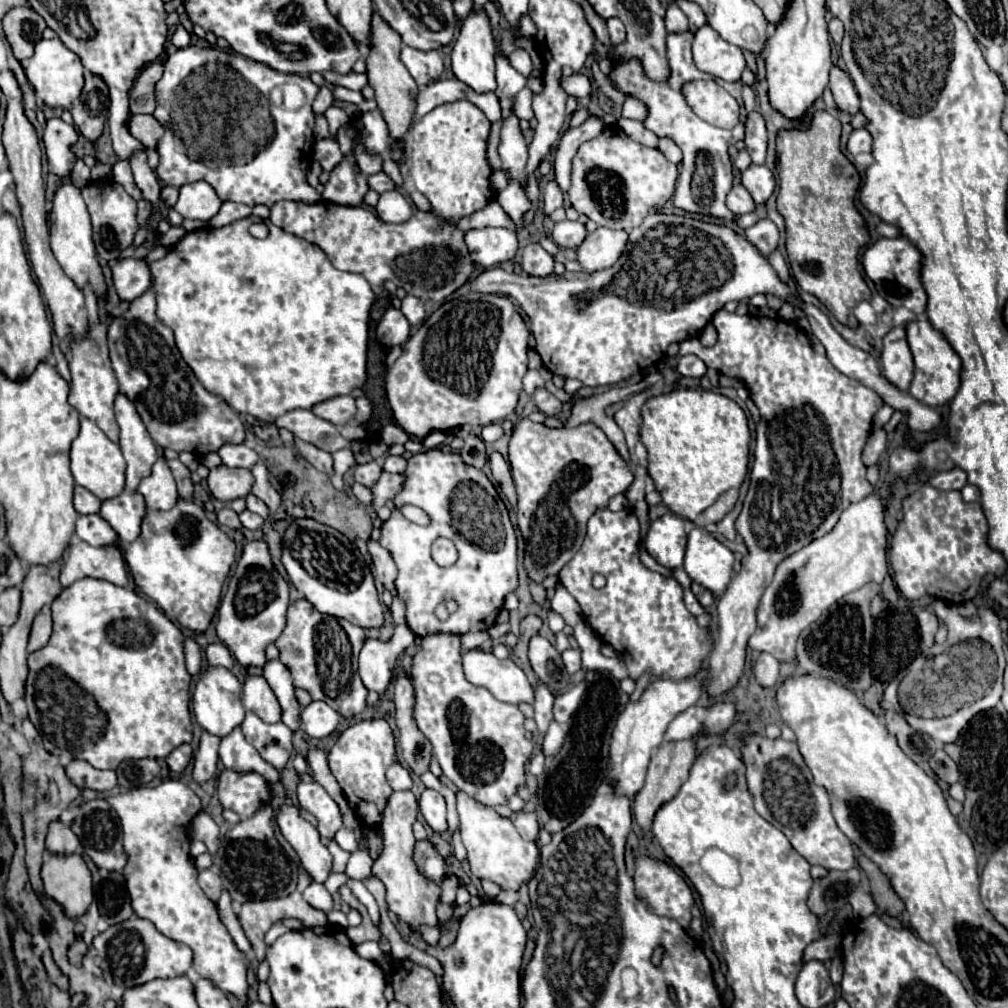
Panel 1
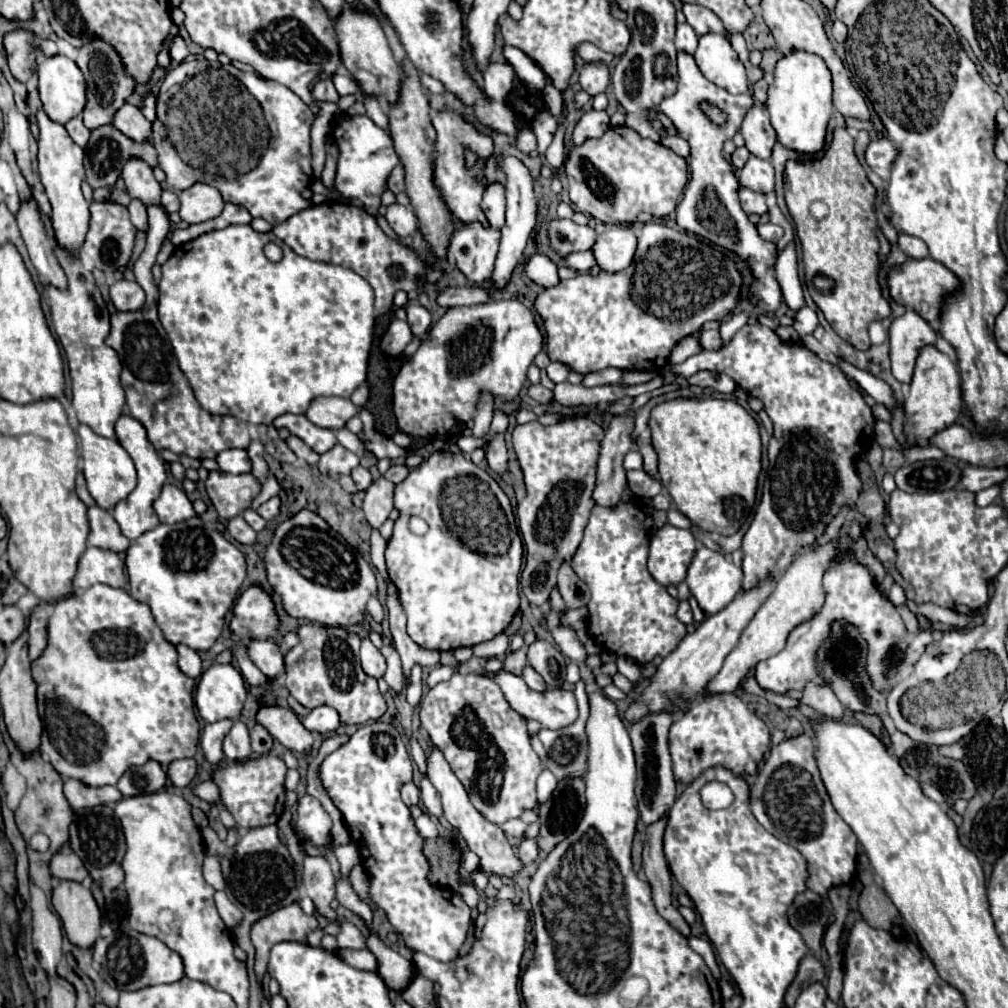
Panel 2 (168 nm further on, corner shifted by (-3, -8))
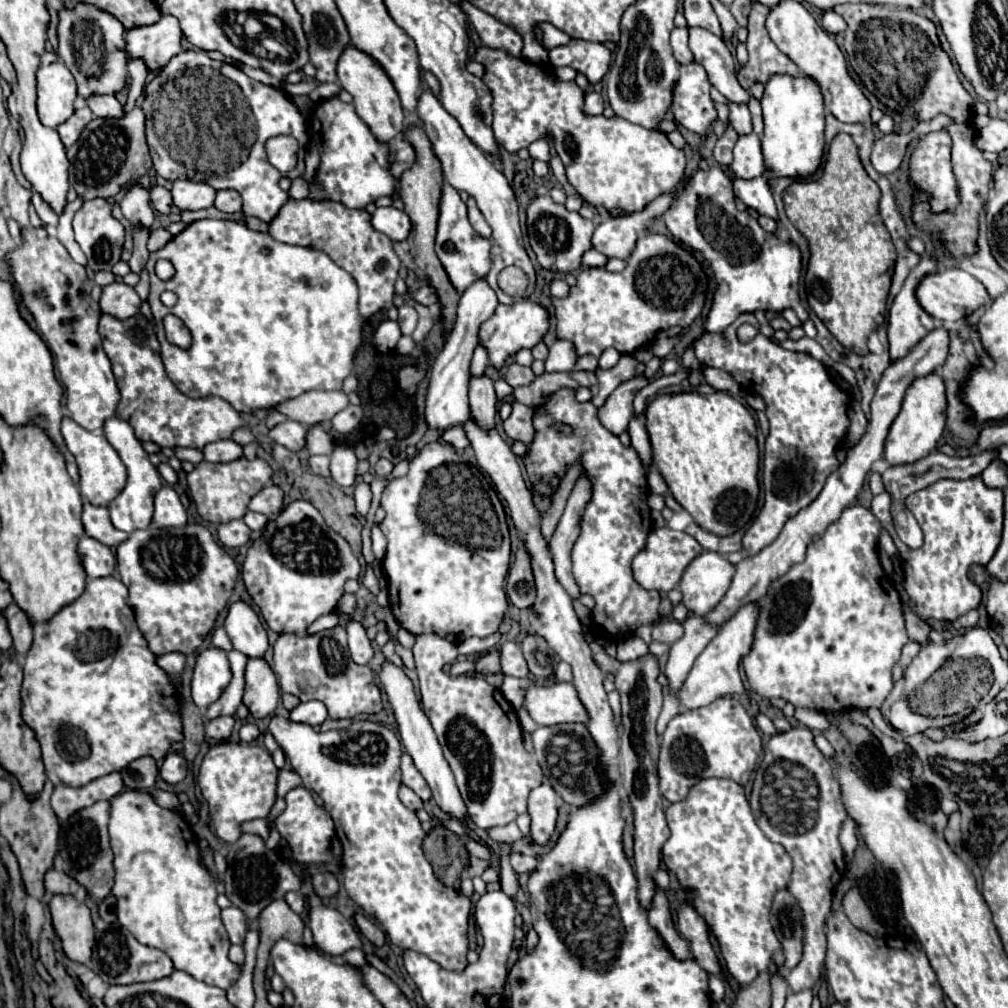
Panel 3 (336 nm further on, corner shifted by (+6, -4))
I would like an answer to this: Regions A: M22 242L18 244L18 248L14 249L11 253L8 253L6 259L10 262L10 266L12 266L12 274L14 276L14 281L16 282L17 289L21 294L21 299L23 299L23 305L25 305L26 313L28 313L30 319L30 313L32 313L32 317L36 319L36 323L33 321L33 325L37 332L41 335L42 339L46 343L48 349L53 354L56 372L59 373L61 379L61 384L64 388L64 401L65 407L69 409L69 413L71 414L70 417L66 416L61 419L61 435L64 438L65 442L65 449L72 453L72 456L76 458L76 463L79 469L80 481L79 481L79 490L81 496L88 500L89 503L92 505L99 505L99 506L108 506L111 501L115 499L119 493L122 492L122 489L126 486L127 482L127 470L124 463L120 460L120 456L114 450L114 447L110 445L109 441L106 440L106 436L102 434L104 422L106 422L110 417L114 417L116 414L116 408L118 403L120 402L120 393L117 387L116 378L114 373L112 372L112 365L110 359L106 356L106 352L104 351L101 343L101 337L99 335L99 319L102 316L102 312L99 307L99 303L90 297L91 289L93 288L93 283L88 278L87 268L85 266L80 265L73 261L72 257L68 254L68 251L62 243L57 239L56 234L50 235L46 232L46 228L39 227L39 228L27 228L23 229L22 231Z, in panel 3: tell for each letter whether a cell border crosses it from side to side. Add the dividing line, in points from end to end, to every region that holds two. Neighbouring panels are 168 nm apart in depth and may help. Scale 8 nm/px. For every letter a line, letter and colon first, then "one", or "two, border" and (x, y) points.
A: two, border (70, 418), (87, 430), (101, 431)

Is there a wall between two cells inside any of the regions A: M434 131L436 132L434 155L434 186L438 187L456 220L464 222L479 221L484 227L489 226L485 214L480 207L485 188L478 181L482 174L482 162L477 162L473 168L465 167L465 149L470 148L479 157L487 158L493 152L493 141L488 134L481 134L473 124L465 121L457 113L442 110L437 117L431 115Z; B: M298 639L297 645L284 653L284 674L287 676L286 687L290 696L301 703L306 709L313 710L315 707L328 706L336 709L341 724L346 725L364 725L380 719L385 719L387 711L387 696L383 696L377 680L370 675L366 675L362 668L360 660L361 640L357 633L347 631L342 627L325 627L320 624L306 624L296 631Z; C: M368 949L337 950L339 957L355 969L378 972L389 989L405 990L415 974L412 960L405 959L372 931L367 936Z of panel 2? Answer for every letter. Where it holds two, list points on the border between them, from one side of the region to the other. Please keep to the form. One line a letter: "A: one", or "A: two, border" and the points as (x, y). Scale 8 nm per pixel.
A: one
B: one
C: two, border (368, 949), (377, 961), (378, 972)

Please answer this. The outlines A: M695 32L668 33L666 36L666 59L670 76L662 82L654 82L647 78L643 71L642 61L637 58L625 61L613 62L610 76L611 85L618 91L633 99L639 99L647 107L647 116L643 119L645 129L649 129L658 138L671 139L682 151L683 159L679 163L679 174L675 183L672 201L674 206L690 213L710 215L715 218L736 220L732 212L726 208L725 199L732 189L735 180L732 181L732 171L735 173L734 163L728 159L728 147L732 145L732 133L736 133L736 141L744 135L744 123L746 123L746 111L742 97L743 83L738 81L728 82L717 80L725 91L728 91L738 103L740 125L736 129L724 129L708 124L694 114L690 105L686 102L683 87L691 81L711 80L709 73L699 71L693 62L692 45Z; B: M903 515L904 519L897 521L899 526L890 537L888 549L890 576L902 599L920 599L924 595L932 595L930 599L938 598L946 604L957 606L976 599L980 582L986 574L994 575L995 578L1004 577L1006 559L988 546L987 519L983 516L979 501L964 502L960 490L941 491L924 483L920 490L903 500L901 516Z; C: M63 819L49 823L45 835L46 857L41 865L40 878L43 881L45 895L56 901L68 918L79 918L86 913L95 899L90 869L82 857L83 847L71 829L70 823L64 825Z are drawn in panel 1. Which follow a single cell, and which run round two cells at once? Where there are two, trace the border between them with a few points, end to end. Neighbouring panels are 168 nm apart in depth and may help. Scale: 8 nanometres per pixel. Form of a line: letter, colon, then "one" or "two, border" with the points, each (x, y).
A: one
B: one
C: two, border (81, 852), (77, 851), (65, 855), (48, 853)

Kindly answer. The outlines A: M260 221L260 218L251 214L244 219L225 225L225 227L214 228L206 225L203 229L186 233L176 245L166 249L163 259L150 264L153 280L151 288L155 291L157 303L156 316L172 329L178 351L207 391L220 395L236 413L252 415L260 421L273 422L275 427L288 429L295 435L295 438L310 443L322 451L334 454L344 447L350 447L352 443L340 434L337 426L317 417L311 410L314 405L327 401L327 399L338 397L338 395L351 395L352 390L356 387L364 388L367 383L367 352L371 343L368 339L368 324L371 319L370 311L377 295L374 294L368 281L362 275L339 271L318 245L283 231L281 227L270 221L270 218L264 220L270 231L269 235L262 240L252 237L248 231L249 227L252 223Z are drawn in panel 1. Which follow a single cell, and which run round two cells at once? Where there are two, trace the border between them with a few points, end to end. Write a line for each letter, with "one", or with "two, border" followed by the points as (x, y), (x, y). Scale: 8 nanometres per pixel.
A: two, border (310, 410), (294, 408), (288, 410), (273, 422)

